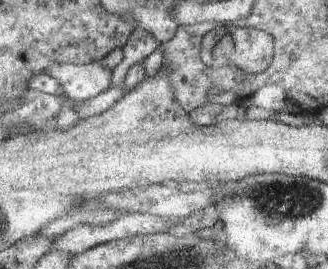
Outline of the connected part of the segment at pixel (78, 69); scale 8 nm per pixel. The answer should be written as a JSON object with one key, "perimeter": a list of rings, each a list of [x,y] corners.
{"perimeter":[[[101,61],[84,65],[61,63],[60,65],[48,69],[45,73],[57,78],[57,80],[61,82],[66,92],[65,96],[73,101],[79,102],[88,101],[104,93],[106,90],[109,90],[112,87],[114,69],[107,68]]]}

